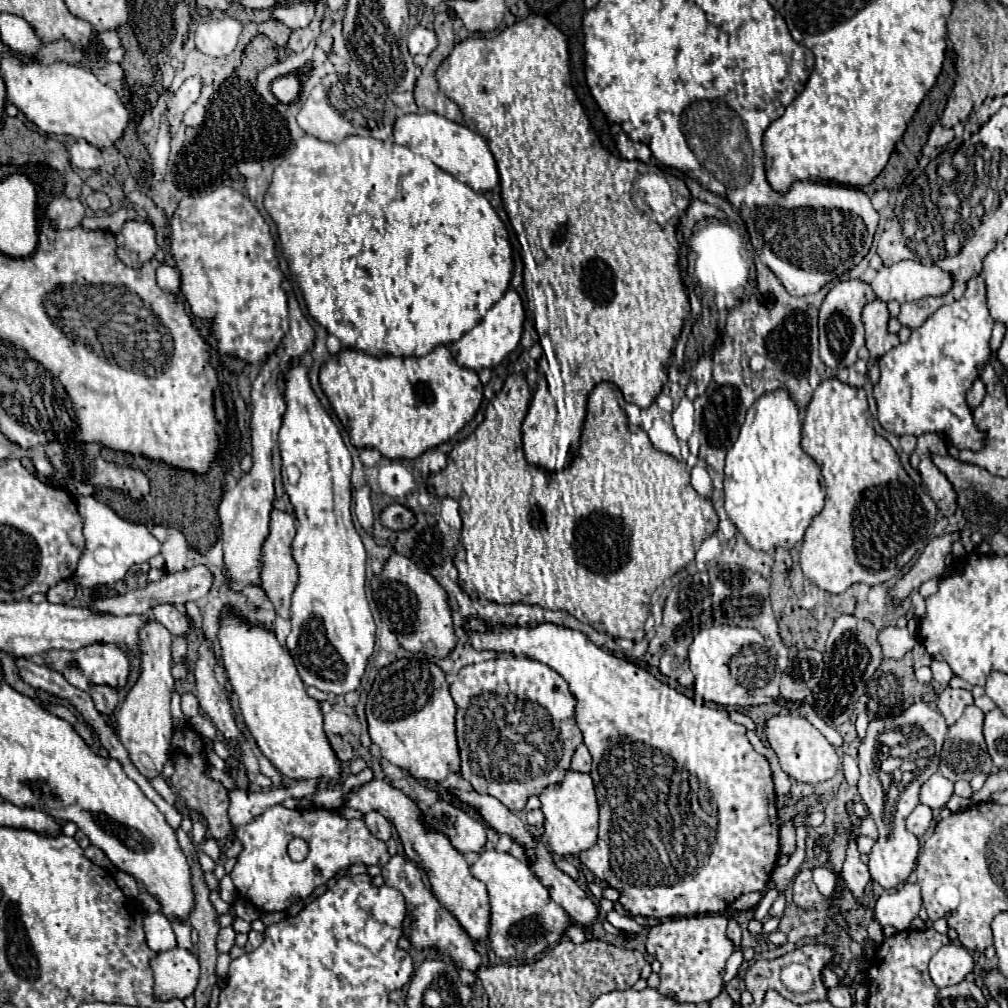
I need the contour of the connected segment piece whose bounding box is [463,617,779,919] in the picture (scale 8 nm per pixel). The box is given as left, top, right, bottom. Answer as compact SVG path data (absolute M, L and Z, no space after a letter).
M469 617L463 623L463 629L467 631L469 643L475 651L495 651L495 653L511 653L511 655L525 655L529 659L541 661L555 669L569 685L569 691L573 693L577 705L575 705L575 719L577 727L583 733L583 741L593 757L591 765L591 777L597 791L599 801L599 837L597 843L579 853L579 861L601 881L607 881L613 889L619 891L619 903L623 909L631 915L639 917L681 917L681 915L697 915L697 913L723 913L739 895L751 893L751 891L763 891L765 883L771 877L773 865L779 855L779 821L777 821L777 807L775 807L775 789L771 781L771 767L765 755L757 753L753 745L747 741L745 727L731 723L729 713L725 709L709 709L704 704L696 704L693 698L685 697L683 693L675 691L667 683L655 679L647 669L627 661L619 659L611 653L605 653L599 645L593 645L589 637L585 637L581 631L567 629L563 625L555 623L539 623L535 627L521 627L521 625L489 625L483 623L479 617Z

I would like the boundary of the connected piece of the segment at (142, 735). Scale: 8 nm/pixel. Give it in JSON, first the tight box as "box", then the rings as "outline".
{"box":[117,619,175,781],"outline":[[[151,619],[141,631],[141,675],[133,689],[127,693],[127,699],[117,717],[117,737],[125,745],[131,763],[139,769],[143,777],[149,781],[159,777],[163,765],[169,759],[169,745],[173,737],[171,723],[171,693],[175,687],[175,679],[171,675],[171,633]]]}

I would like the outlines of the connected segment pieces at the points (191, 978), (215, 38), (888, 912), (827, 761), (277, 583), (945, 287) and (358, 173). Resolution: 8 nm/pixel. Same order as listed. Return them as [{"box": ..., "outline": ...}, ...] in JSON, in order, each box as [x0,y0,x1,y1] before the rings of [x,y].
[{"box":[149,947,199,1001],"outline":[[[175,947],[157,953],[149,965],[153,969],[153,997],[157,1001],[193,995],[199,979],[199,961],[195,953]]]},{"box":[195,17,241,57],"outline":[[[231,17],[205,21],[195,29],[195,47],[209,57],[225,57],[237,47],[239,33],[241,23]]]},{"box":[875,883,921,931],"outline":[[[903,883],[895,891],[885,891],[875,903],[875,919],[881,927],[893,925],[897,931],[909,929],[909,923],[921,909],[921,887],[917,883]]]},{"box":[765,715,841,783],"outline":[[[775,715],[765,721],[765,737],[775,751],[781,769],[795,781],[821,783],[831,779],[841,767],[841,757],[835,747],[803,717],[799,715]]]},{"box":[261,511,297,619],"outline":[[[271,511],[271,525],[269,525],[269,535],[265,539],[263,545],[263,555],[261,555],[261,585],[267,593],[267,597],[271,599],[271,603],[275,605],[275,611],[279,617],[289,619],[291,617],[291,593],[295,589],[297,583],[297,565],[291,557],[291,541],[295,537],[295,519],[289,513]]]},{"box":[873,261,953,301],"outline":[[[899,261],[881,267],[873,279],[873,291],[881,301],[917,301],[923,295],[941,297],[953,287],[953,273],[937,269],[937,265],[923,265],[917,261]]]},{"box":[265,135,513,357],"outline":[[[303,135],[297,141],[291,155],[275,169],[273,181],[265,193],[265,209],[277,225],[283,255],[289,261],[291,273],[297,277],[309,315],[323,325],[331,335],[335,335],[343,343],[343,347],[359,349],[373,357],[379,357],[383,353],[395,357],[421,357],[437,345],[449,345],[457,341],[463,333],[467,333],[473,325],[477,325],[477,321],[481,321],[481,317],[509,289],[513,273],[511,245],[507,239],[507,229],[495,213],[495,209],[491,207],[491,203],[481,193],[473,191],[447,171],[439,169],[427,157],[413,155],[407,147],[397,145],[393,141],[349,135],[339,143],[325,143],[313,135]]]}]

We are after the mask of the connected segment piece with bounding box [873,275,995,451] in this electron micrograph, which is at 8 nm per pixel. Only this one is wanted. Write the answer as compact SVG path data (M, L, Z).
M977 275L967 283L967 291L959 301L939 307L911 333L907 343L885 353L879 361L881 379L877 387L873 387L881 427L897 437L939 433L959 451L981 449L981 445L985 445L985 431L977 429L973 421L973 411L965 401L965 383L975 381L989 361L993 323L987 309L985 279Z

